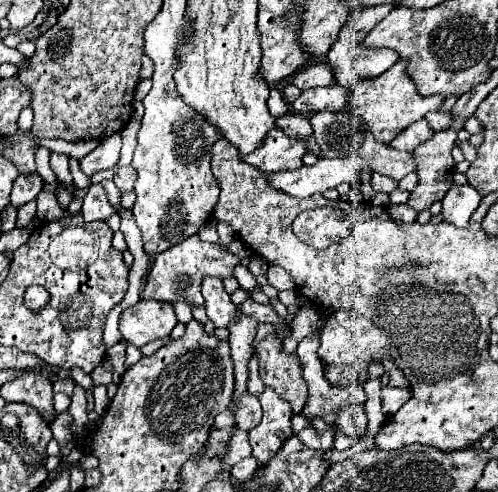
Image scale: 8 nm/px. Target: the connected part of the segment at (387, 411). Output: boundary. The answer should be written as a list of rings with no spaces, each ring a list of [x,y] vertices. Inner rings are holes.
[[[383,386],[381,390],[381,400],[383,400],[383,414],[393,416],[411,396],[409,388],[397,388],[397,386]]]

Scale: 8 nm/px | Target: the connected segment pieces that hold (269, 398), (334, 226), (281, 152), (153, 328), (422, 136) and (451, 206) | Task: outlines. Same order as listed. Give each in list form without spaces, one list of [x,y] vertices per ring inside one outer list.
[[[265,386],[259,394],[259,402],[263,406],[263,420],[257,428],[253,428],[253,432],[249,432],[249,442],[259,464],[267,464],[281,444],[293,434],[289,422],[293,410],[287,400],[281,400],[269,386]]]
[[[331,206],[305,210],[295,218],[295,234],[301,242],[313,248],[327,248],[337,244],[351,232],[349,218]]]
[[[273,128],[265,142],[251,154],[247,154],[243,160],[259,170],[265,170],[269,174],[281,172],[281,170],[295,170],[303,166],[303,154],[307,152],[307,140],[305,138],[293,138],[285,134],[281,128]]]
[[[139,300],[121,314],[119,330],[129,344],[143,346],[171,334],[175,324],[177,316],[169,302]]]
[[[419,120],[415,122],[413,126],[405,128],[405,132],[401,132],[401,136],[393,138],[391,140],[391,148],[397,148],[397,150],[407,150],[407,152],[413,152],[419,144],[423,144],[425,140],[429,140],[429,136],[433,136],[433,130],[429,128],[427,120]]]
[[[453,184],[441,202],[443,202],[443,212],[441,212],[443,220],[463,228],[467,226],[471,214],[477,210],[481,196],[469,184],[463,184],[463,186]]]

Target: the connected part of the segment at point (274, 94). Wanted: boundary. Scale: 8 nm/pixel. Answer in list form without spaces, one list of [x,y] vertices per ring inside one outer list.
[[[272,88],[270,90],[267,105],[271,114],[273,114],[273,116],[277,116],[277,118],[284,116],[286,113],[288,113],[288,105],[284,101],[281,92],[276,88]]]

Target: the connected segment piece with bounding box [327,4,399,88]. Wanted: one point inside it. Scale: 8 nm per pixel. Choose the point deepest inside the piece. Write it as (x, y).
(350, 60)

